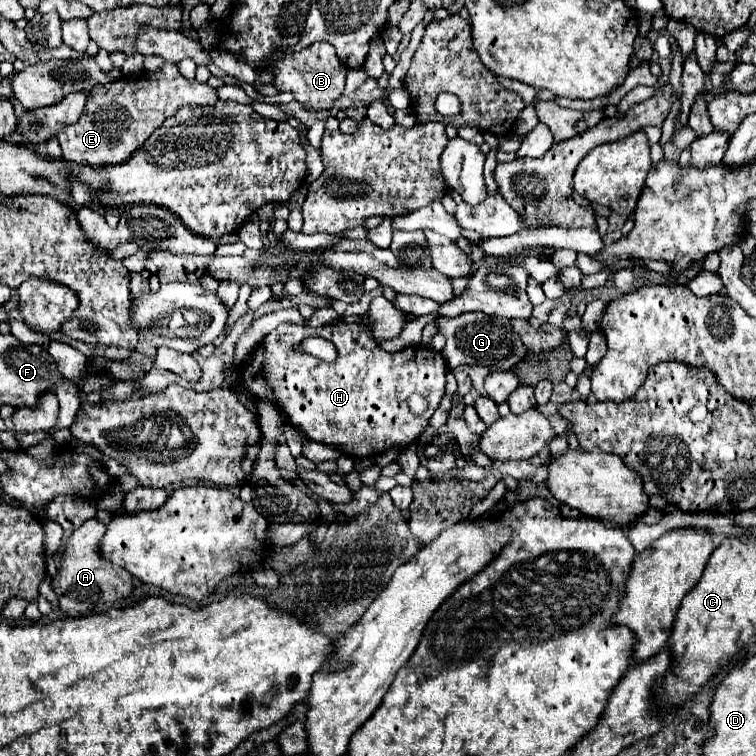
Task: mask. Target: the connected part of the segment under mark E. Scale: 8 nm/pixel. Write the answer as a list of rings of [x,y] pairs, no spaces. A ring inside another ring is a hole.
[[[163,63],[157,73],[141,75],[139,79],[119,79],[109,87],[97,87],[93,95],[87,97],[85,113],[73,127],[65,127],[57,141],[63,149],[63,159],[79,165],[89,165],[93,169],[121,165],[131,159],[131,155],[143,147],[151,133],[163,125],[165,119],[173,117],[185,105],[215,105],[219,101],[217,91],[207,83],[197,83],[183,79],[173,63]]]

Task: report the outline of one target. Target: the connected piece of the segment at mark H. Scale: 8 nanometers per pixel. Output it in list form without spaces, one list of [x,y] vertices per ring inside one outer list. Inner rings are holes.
[[[283,323],[269,335],[265,335],[263,343],[255,347],[249,357],[249,365],[241,371],[241,385],[255,399],[267,399],[275,403],[283,415],[287,415],[297,429],[301,429],[309,439],[323,445],[337,445],[345,455],[353,459],[375,457],[389,449],[401,447],[401,453],[423,433],[429,425],[431,415],[439,407],[445,395],[445,371],[447,363],[441,353],[435,355],[431,347],[415,345],[405,347],[397,353],[387,353],[373,339],[369,329],[359,325],[343,325],[345,329],[337,331],[337,361],[325,363],[307,353],[297,353],[293,347],[303,341],[307,335],[313,335],[315,329]],[[411,393],[421,393],[429,401],[429,409],[425,415],[415,417],[407,407],[407,397]]]

